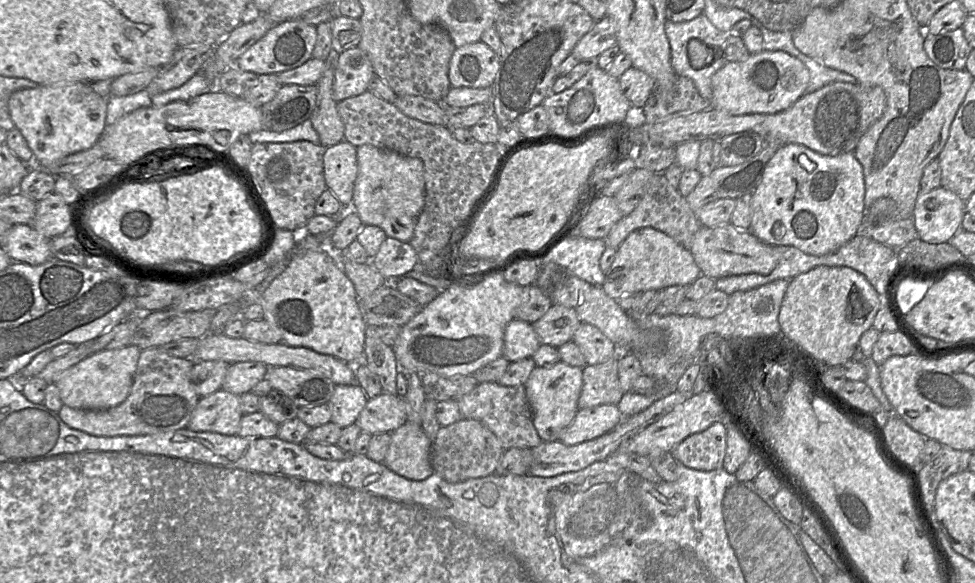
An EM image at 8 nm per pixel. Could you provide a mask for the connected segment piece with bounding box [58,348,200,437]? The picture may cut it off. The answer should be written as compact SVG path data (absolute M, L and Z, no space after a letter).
M160 348L141 350L131 391L125 401L106 410L75 409L63 405L58 415L70 428L99 437L149 435L187 428L200 400L191 381L193 366L192 359L170 356Z

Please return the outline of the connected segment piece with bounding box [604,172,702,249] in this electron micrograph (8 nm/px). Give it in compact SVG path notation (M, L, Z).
M660 172L654 173L650 178L645 193L636 208L630 214L623 216L612 227L604 241L606 247L617 249L631 232L651 227L665 233L689 249L694 234L701 226L696 213L692 211L686 198L679 192L678 188L668 182L665 174Z

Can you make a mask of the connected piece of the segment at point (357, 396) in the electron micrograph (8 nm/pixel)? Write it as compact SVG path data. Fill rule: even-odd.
M335 385L332 397L327 403L332 412L331 422L344 429L357 420L368 397L357 385Z

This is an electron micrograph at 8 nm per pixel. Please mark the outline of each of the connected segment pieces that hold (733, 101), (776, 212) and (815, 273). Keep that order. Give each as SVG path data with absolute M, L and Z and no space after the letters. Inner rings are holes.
M762 50L745 61L727 62L712 76L712 107L732 115L778 113L805 94L809 80L809 70L799 59L780 50Z
M799 143L785 144L779 147L768 161L762 178L753 192L749 230L756 238L768 245L793 246L806 254L816 256L829 254L860 233L862 226L865 225L864 195L863 169L854 152L828 156ZM801 154L807 155L815 164L812 171L807 171L799 163Z
M817 266L789 281L778 321L781 335L798 344L827 367L852 359L862 334L872 327L882 307L864 275L849 267Z

